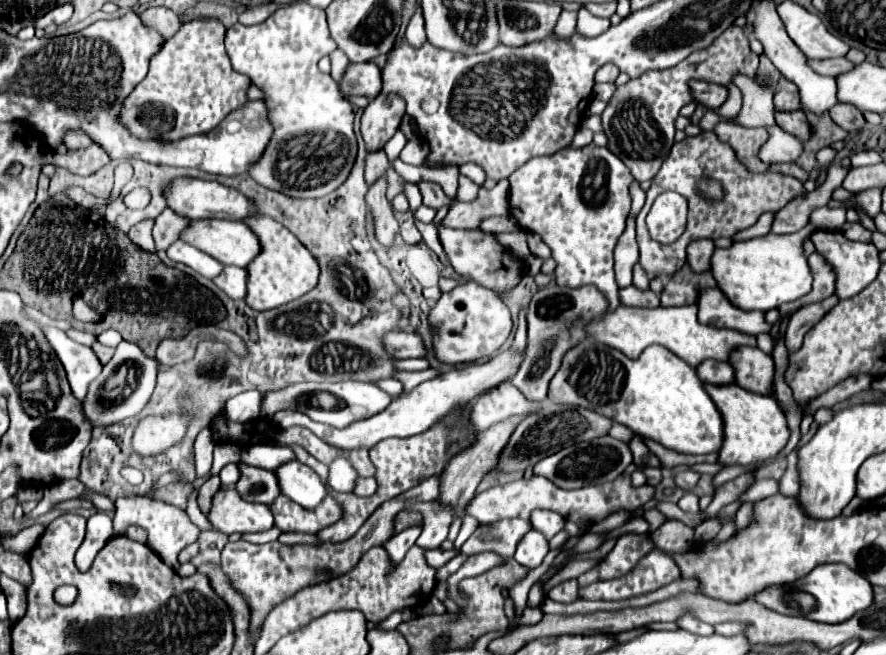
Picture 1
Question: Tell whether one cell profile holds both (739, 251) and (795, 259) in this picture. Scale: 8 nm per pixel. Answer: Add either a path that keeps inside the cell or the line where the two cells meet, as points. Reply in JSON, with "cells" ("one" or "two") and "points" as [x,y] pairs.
{"cells":"one","points":[[767,251]]}

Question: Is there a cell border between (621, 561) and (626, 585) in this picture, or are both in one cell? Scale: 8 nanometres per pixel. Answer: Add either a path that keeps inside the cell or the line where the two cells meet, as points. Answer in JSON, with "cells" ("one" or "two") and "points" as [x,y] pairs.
{"cells":"two","points":[[579,586],[587,586],[598,580],[611,580],[612,578],[625,576],[656,546]]}

